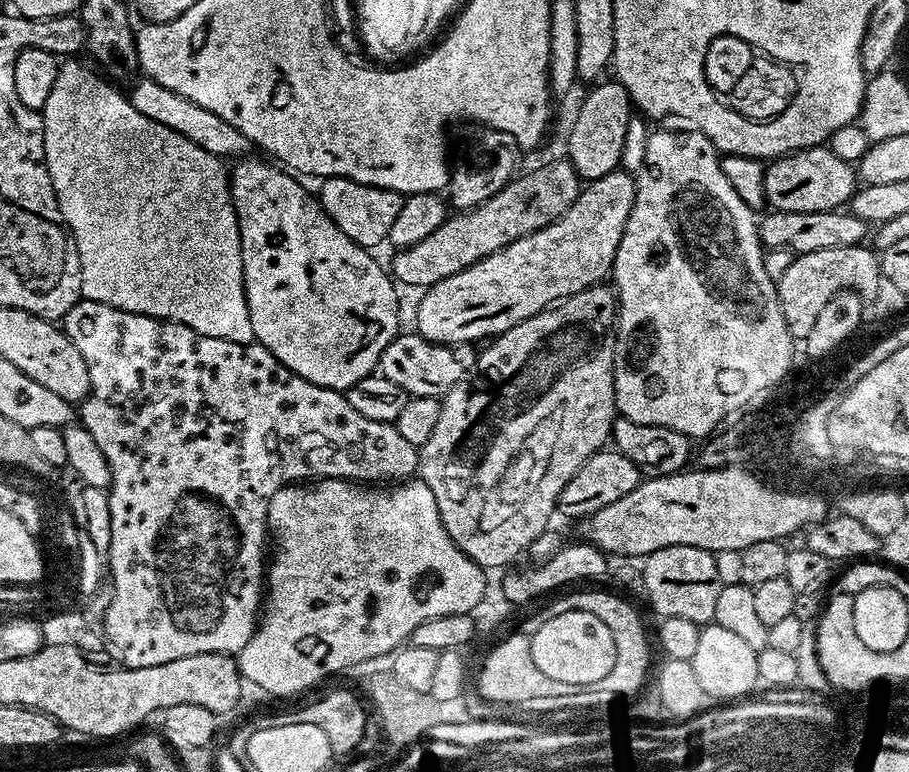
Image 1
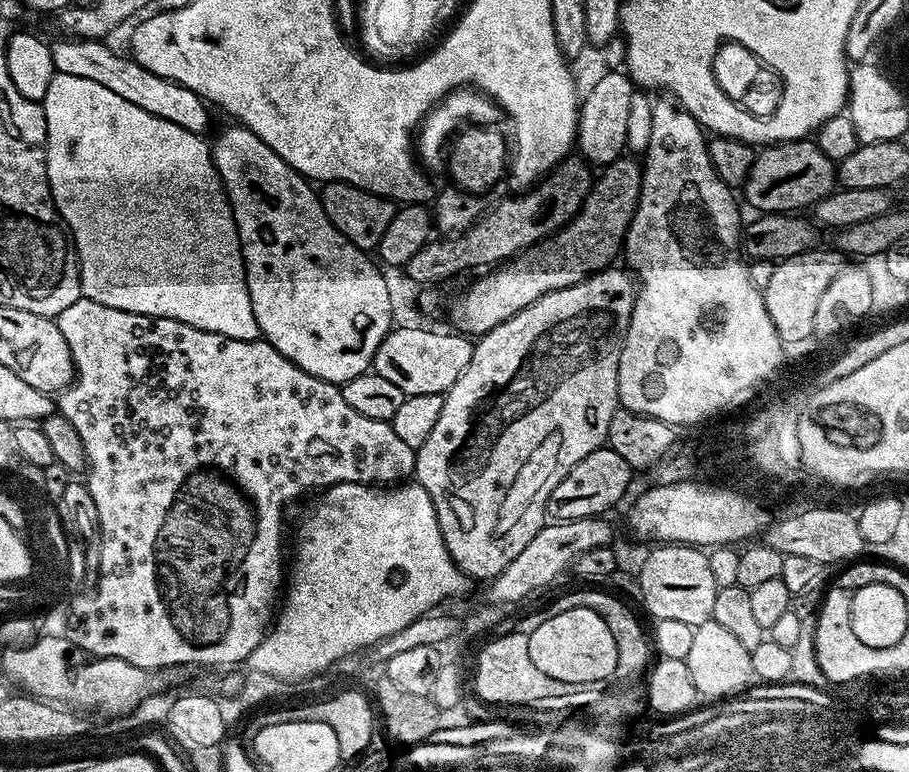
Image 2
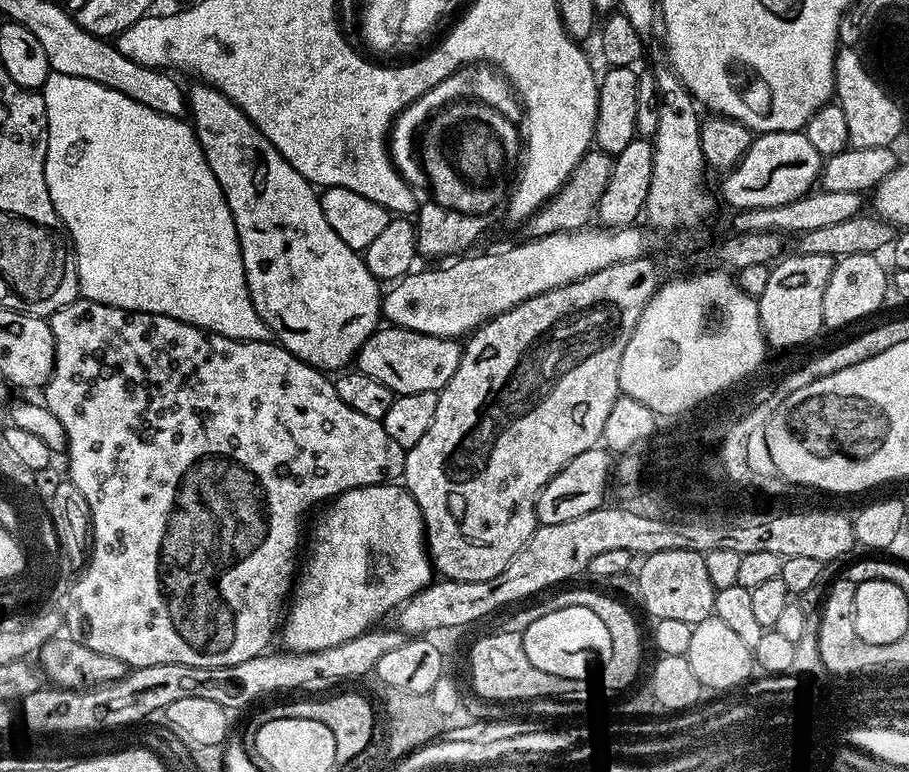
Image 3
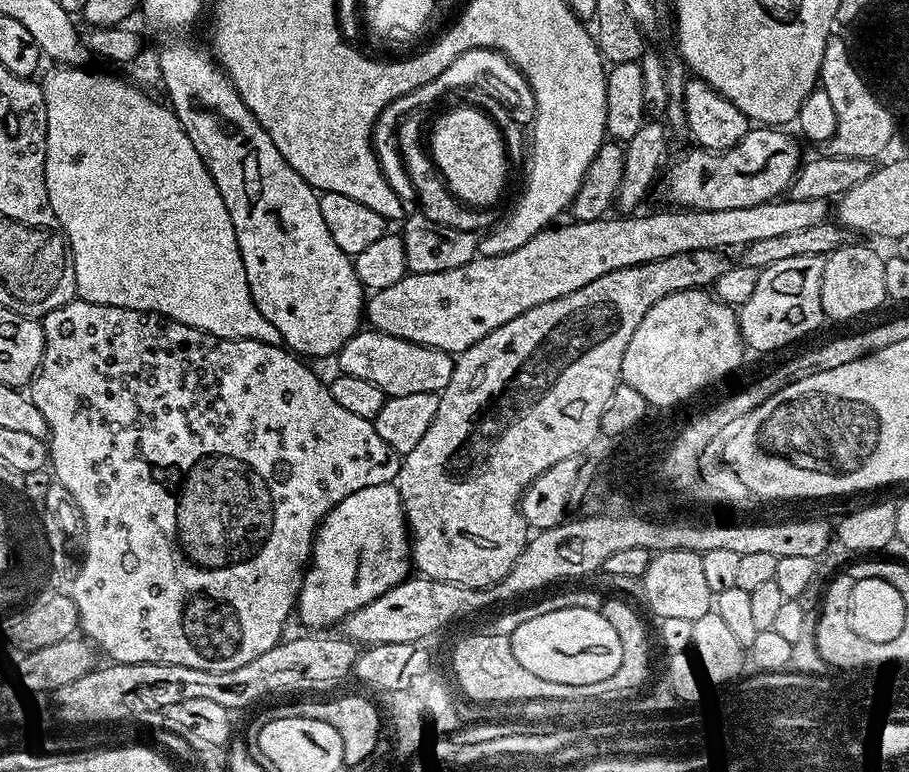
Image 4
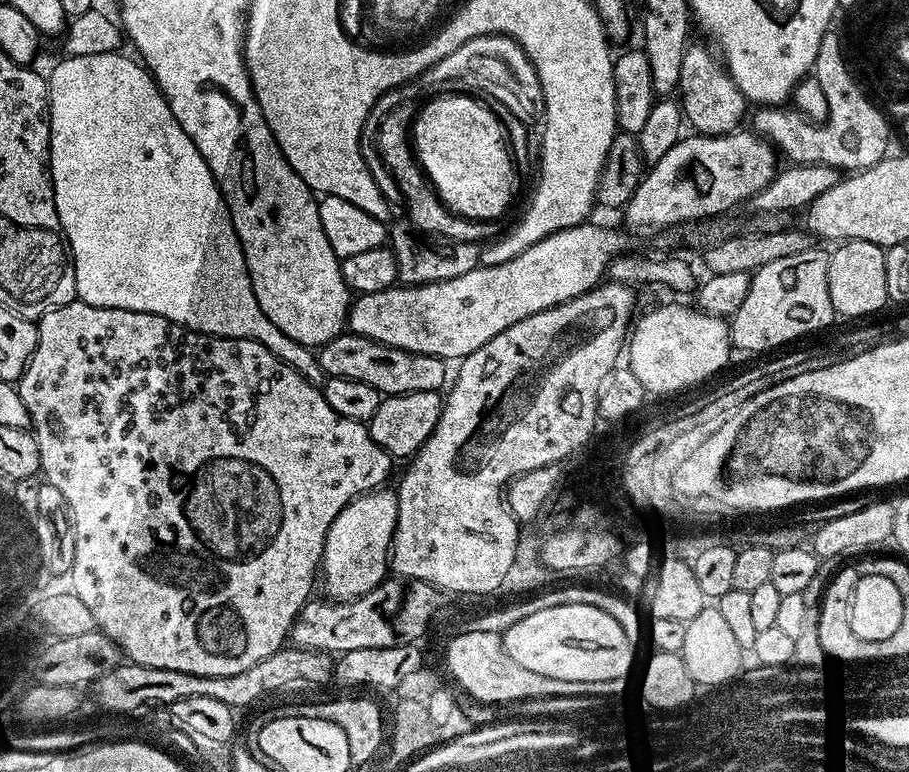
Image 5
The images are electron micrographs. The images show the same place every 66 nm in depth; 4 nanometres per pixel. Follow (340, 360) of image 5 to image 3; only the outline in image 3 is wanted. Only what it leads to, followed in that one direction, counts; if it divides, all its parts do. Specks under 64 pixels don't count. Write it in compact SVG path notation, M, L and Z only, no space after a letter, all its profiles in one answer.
M384 326L373 332L371 338L360 347L354 368L355 371L370 378L378 378L382 386L390 386L390 390L397 396L440 393L446 382L454 378L454 370L458 370L461 351L461 345L456 340L418 334L395 326Z

